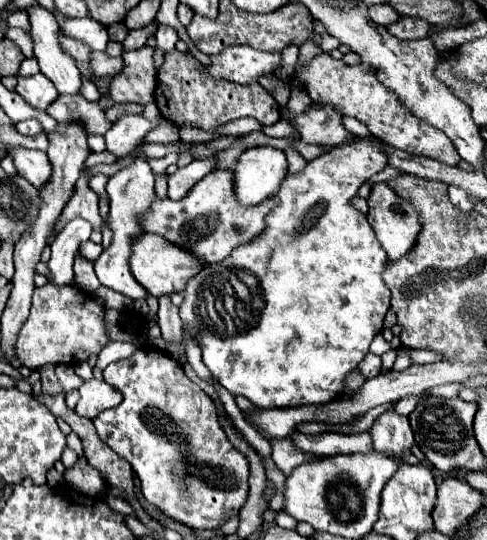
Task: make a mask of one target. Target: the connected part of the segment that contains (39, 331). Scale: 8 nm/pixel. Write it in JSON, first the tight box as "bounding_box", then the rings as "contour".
{"bounding_box":[16,284,109,368],"contour":[[[46,284],[34,290],[32,310],[16,338],[16,358],[26,368],[40,368],[48,362],[72,362],[78,356],[90,356],[93,344],[109,341],[104,332],[104,310],[94,302],[92,294],[72,286]]]}

